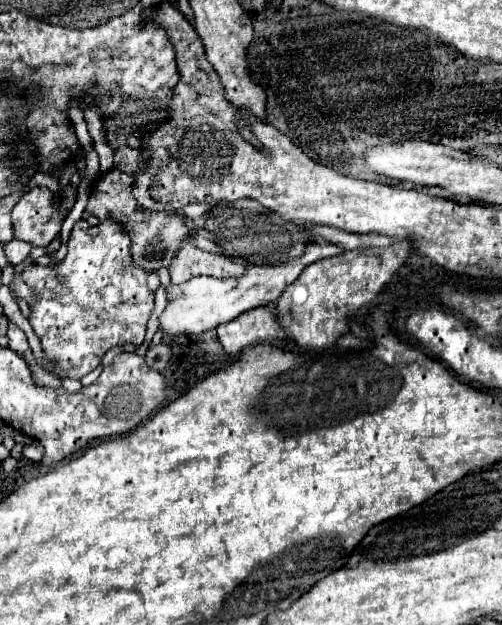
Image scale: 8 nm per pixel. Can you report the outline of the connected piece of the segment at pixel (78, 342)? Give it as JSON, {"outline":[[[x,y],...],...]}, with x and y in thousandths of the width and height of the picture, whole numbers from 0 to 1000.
{"outline":[[[155,352],[147,368],[143,368],[143,378],[139,378],[139,387],[135,387],[135,410],[112,422],[112,426],[76,426],[76,422],[60,422],[48,435],[48,451],[60,458],[60,461],[72,461],[72,490],[60,490],[60,506],[56,506],[56,515],[68,528],[68,534],[80,541],[80,550],[84,550],[84,560],[88,560],[88,570],[92,576],[108,579],[112,582],[112,598],[116,602],[135,602],[135,605],[151,605],[159,608],[163,602],[171,602],[175,595],[183,595],[187,589],[199,586],[199,576],[203,570],[223,557],[223,554],[235,554],[235,550],[261,549],[277,555],[285,550],[295,512],[307,494],[307,470],[295,464],[295,454],[291,454],[291,435],[279,432],[279,429],[259,429],[259,381],[255,381],[255,371],[247,368],[247,362],[239,355],[199,355],[195,362],[179,362],[171,352]]]}

